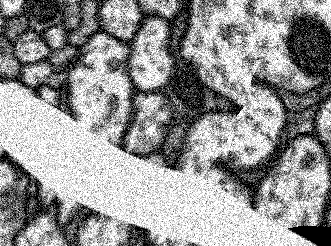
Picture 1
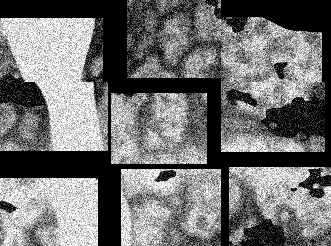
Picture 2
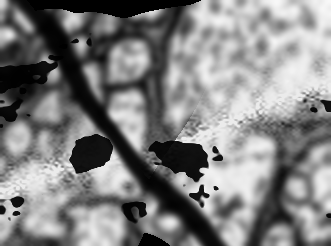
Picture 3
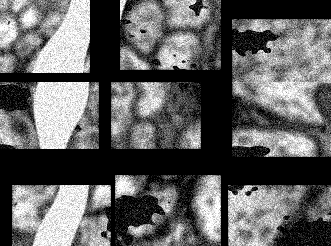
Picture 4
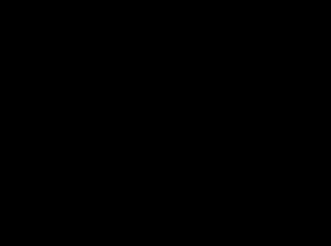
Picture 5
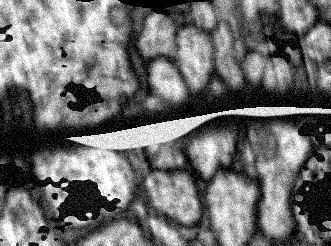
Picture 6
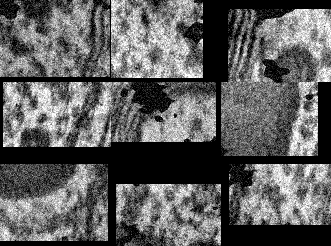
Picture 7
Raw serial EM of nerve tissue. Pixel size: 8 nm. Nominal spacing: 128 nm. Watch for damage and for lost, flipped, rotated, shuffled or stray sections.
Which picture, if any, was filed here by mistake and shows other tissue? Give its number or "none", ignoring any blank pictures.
7

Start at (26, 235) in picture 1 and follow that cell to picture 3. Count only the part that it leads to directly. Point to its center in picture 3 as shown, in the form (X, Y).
(101, 227)

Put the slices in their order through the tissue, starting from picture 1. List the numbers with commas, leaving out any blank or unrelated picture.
1, 6, 2, 4, 3

